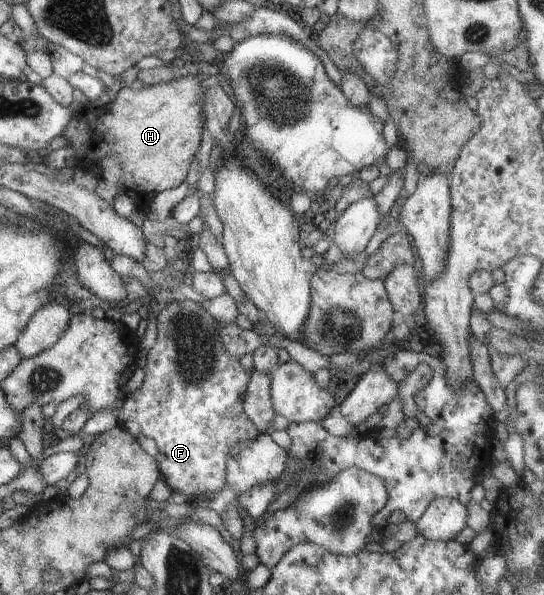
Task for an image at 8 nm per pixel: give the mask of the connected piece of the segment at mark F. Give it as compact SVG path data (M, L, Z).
M183 294L178 300L162 304L157 317L157 339L149 349L145 378L141 387L132 392L122 404L118 425L134 437L144 434L158 446L154 456L161 478L172 490L184 492L190 500L210 492L220 491L225 484L226 464L230 450L238 443L256 439L260 432L245 414L243 396L252 370L244 370L239 360L225 352L216 331L217 320L198 302Z

